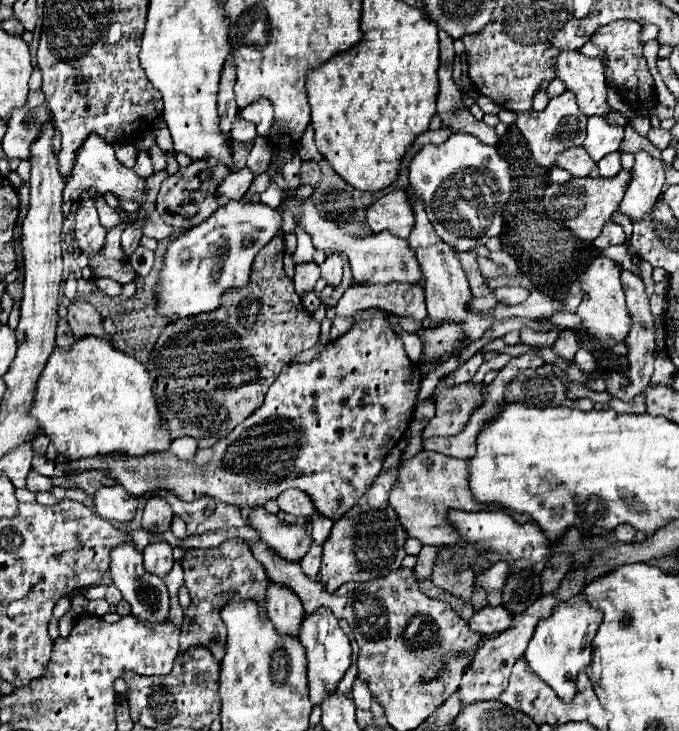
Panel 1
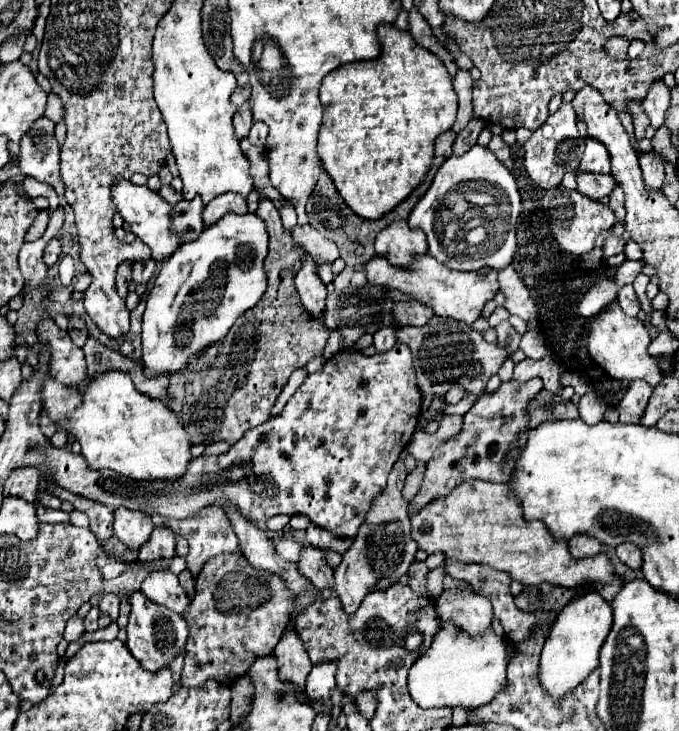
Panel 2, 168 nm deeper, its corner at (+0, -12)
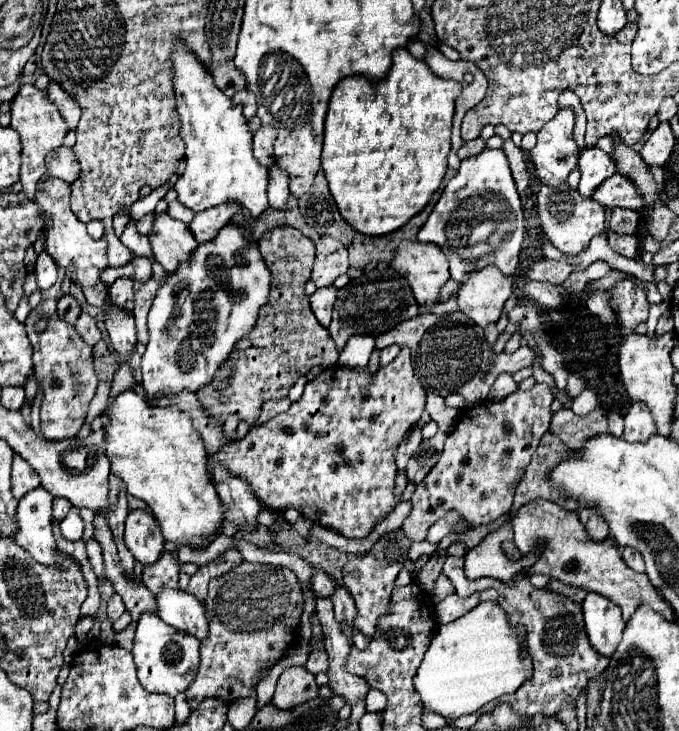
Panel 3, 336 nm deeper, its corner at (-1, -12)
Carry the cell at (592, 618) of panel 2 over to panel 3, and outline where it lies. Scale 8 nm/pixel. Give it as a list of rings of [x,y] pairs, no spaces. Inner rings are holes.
[[[589,592],[583,602],[583,614],[587,636],[595,646],[595,650],[603,656],[611,656],[625,628],[619,606],[601,594]]]

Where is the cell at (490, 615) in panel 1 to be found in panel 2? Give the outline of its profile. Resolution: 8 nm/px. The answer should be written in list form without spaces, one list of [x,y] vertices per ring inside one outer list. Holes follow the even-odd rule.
[[[446,590],[436,606],[442,620],[458,624],[468,636],[478,636],[492,626],[492,604],[476,592]]]

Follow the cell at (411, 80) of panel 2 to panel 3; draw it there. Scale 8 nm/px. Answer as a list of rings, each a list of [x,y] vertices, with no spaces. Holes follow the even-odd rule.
[[[401,48],[393,52],[393,66],[385,80],[371,82],[365,76],[349,76],[335,86],[325,120],[321,162],[329,192],[351,228],[367,236],[385,236],[399,230],[429,204],[447,172],[445,158],[451,150],[451,118],[459,92],[459,82],[437,78],[425,62]]]

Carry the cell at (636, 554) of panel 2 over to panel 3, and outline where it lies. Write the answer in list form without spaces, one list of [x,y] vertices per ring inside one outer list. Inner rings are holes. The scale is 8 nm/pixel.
[[[623,548],[623,560],[629,568],[633,568],[635,572],[645,572],[645,564],[643,564],[643,556],[635,550],[635,548]]]

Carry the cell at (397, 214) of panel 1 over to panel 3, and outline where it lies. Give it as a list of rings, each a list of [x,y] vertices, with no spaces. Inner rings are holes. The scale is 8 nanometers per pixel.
[[[403,242],[391,268],[399,270],[409,280],[415,300],[425,308],[439,302],[441,286],[451,278],[449,262],[435,244]]]

